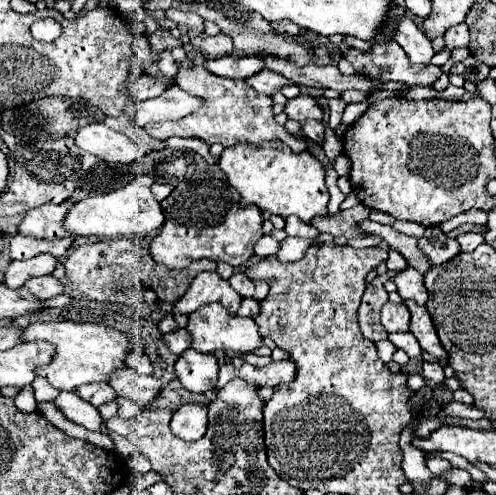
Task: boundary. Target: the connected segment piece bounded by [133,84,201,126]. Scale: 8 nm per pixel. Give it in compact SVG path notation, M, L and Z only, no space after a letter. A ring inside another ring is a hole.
M173 84L161 96L141 102L133 120L137 126L145 126L149 122L181 120L183 116L189 116L191 112L195 112L195 108L199 108L199 104L201 104L199 96L191 96L191 94L183 92L177 84Z

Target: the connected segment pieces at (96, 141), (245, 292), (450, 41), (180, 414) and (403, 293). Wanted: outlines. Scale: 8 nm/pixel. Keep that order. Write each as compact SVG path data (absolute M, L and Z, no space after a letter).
M103 122L79 128L75 144L81 150L95 154L97 158L111 164L133 164L141 156L139 146L133 140L129 140L125 134L107 128Z
M239 270L229 278L229 284L231 284L243 298L251 298L253 292L255 292L253 282L251 282L243 272L239 272Z
M455 24L445 32L445 44L447 48L457 48L457 46L467 46L469 44L469 32L467 32L467 24Z
M183 404L171 418L171 430L181 440L199 440L207 430L207 408L201 404Z
M405 268L401 274L397 274L393 278L395 286L397 286L397 292L403 300L415 300L419 306L425 306L427 302L427 290L423 286L423 274L417 272L415 268Z

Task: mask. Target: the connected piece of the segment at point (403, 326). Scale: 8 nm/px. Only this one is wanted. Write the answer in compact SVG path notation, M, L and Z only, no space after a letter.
M387 302L381 310L381 324L387 332L407 332L409 330L409 310L403 304Z

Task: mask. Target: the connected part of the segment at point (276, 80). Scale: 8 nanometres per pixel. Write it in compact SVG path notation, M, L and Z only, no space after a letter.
M263 68L261 72L257 72L255 76L249 76L245 82L247 82L251 88L255 88L257 92L263 92L263 94L267 94L267 96L271 96L271 94L279 92L283 86L291 84L285 76L281 76L281 74L273 72L273 70L267 70L267 68Z

